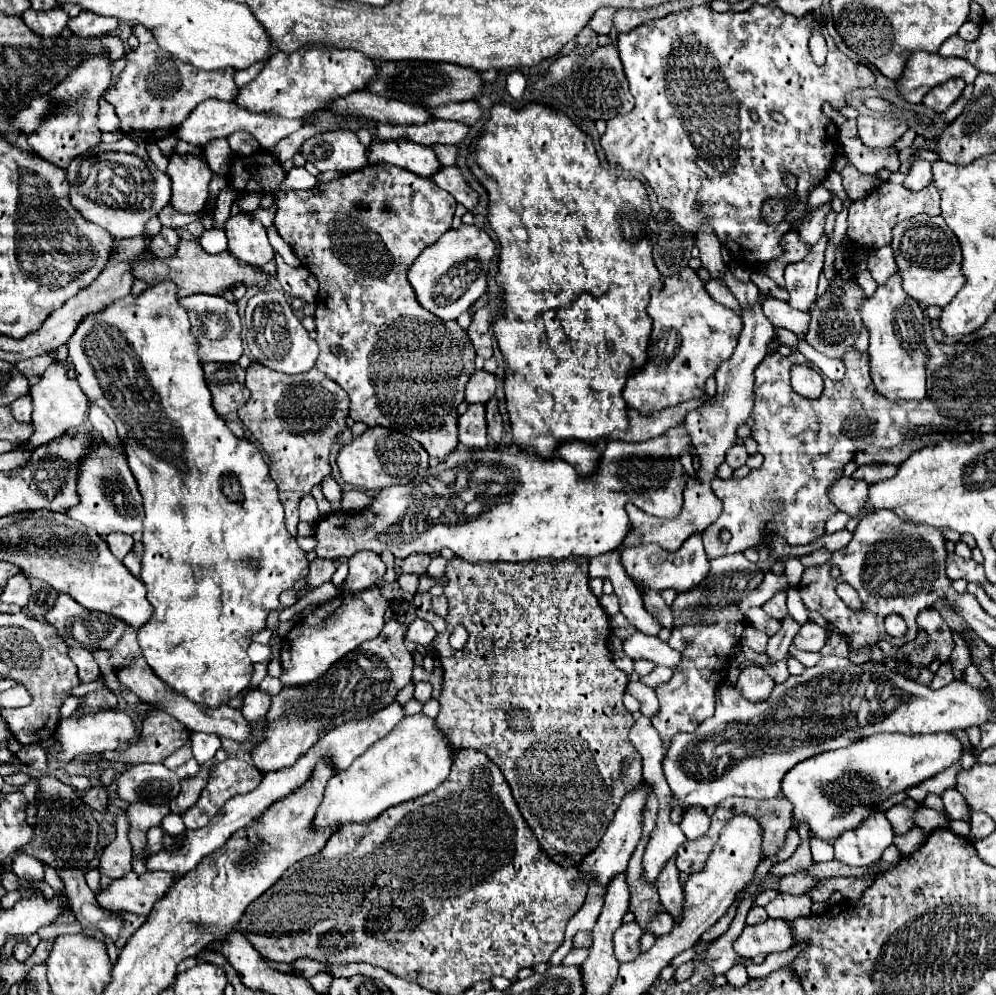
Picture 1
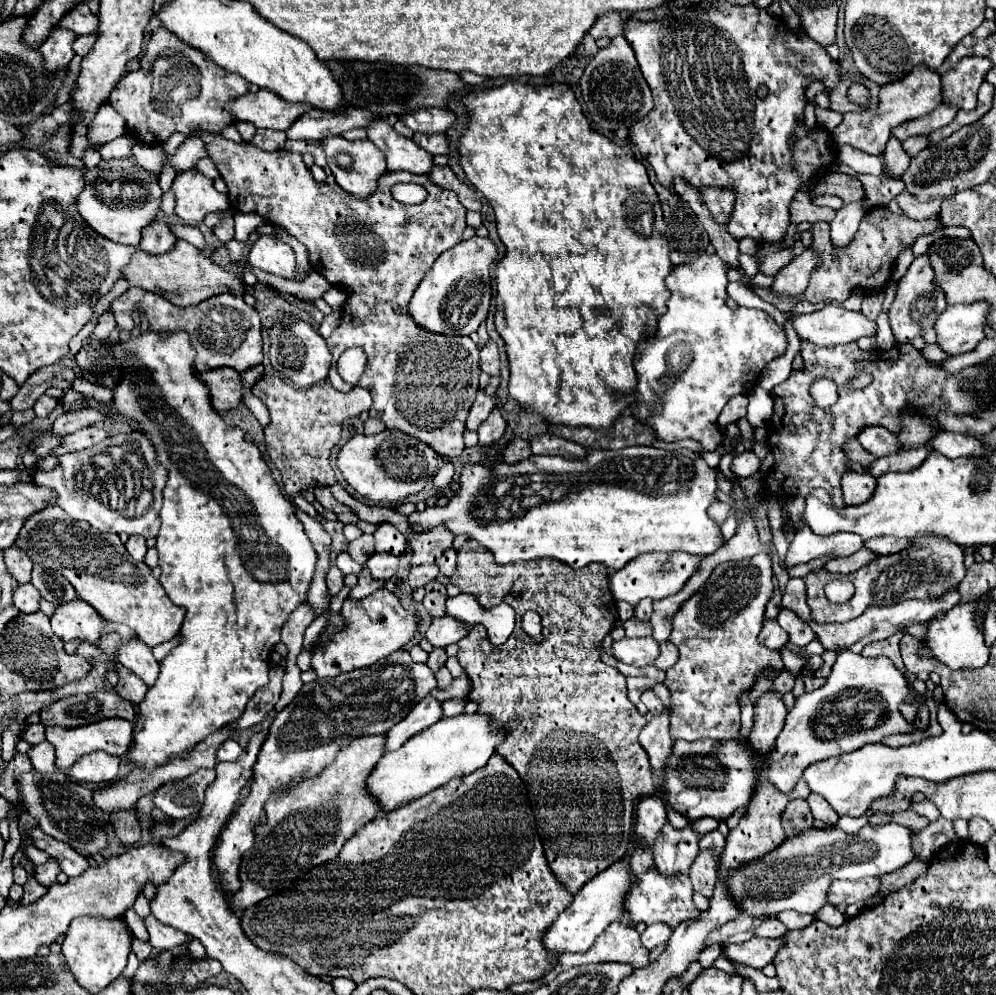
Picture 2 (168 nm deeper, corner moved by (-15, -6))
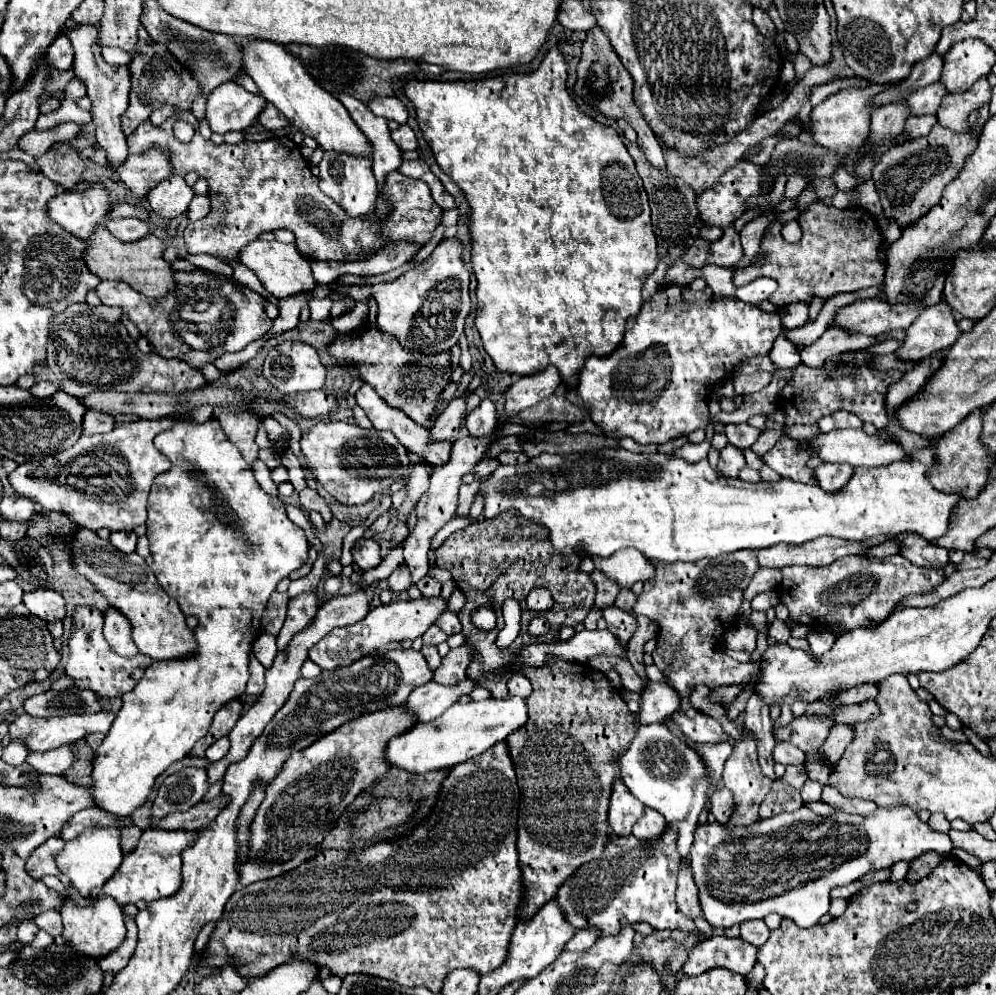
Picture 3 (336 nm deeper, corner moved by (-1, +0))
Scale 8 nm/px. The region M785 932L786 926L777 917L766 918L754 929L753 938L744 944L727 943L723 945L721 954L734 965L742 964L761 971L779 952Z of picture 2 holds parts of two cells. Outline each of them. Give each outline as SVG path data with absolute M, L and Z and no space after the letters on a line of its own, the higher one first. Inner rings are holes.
M771 917L770 919L764 919L754 929L753 933L756 937L760 938L781 939L784 937L785 932L787 932L786 926L777 917Z
M754 935L744 944L727 943L723 945L721 954L734 965L742 964L742 966L761 971L772 962L781 946L781 939L760 938Z

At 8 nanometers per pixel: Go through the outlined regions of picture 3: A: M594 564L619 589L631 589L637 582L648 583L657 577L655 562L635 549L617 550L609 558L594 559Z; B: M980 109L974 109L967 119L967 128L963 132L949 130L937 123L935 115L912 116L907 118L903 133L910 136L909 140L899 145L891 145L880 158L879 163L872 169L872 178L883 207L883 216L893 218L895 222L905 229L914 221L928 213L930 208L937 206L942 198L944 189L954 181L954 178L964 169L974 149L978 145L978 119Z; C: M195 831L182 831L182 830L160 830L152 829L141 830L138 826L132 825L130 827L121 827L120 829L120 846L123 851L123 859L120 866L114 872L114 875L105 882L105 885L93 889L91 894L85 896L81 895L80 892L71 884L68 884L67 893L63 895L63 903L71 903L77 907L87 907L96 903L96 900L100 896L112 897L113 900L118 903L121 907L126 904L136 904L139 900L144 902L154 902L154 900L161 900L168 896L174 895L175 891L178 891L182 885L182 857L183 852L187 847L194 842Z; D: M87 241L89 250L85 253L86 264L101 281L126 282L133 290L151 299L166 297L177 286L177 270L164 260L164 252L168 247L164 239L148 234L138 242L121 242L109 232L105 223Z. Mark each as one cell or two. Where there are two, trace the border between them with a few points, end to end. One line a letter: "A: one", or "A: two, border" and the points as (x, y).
A: one
B: two, border (936, 122), (925, 135), (910, 138)
C: two, border (143, 830), (133, 848), (123, 853)
D: one

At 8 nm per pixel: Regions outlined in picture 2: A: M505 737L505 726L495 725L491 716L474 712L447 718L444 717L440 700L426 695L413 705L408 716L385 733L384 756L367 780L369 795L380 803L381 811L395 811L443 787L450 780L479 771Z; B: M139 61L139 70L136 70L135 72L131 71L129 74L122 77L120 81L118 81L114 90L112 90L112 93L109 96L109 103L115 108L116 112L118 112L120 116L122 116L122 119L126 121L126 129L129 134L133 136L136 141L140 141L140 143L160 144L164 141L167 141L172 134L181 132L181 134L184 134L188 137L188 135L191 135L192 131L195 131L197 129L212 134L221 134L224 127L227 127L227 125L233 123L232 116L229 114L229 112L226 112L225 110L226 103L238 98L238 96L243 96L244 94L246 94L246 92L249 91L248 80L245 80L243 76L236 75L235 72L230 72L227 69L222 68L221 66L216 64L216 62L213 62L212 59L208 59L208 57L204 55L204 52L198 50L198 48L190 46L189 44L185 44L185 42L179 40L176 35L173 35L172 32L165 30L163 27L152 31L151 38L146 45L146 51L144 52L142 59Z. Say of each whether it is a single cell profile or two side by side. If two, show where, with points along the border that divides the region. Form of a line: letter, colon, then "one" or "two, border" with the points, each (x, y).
A: two, border (445, 717), (441, 717), (431, 726), (412, 735), (395, 750), (385, 752)
B: one

